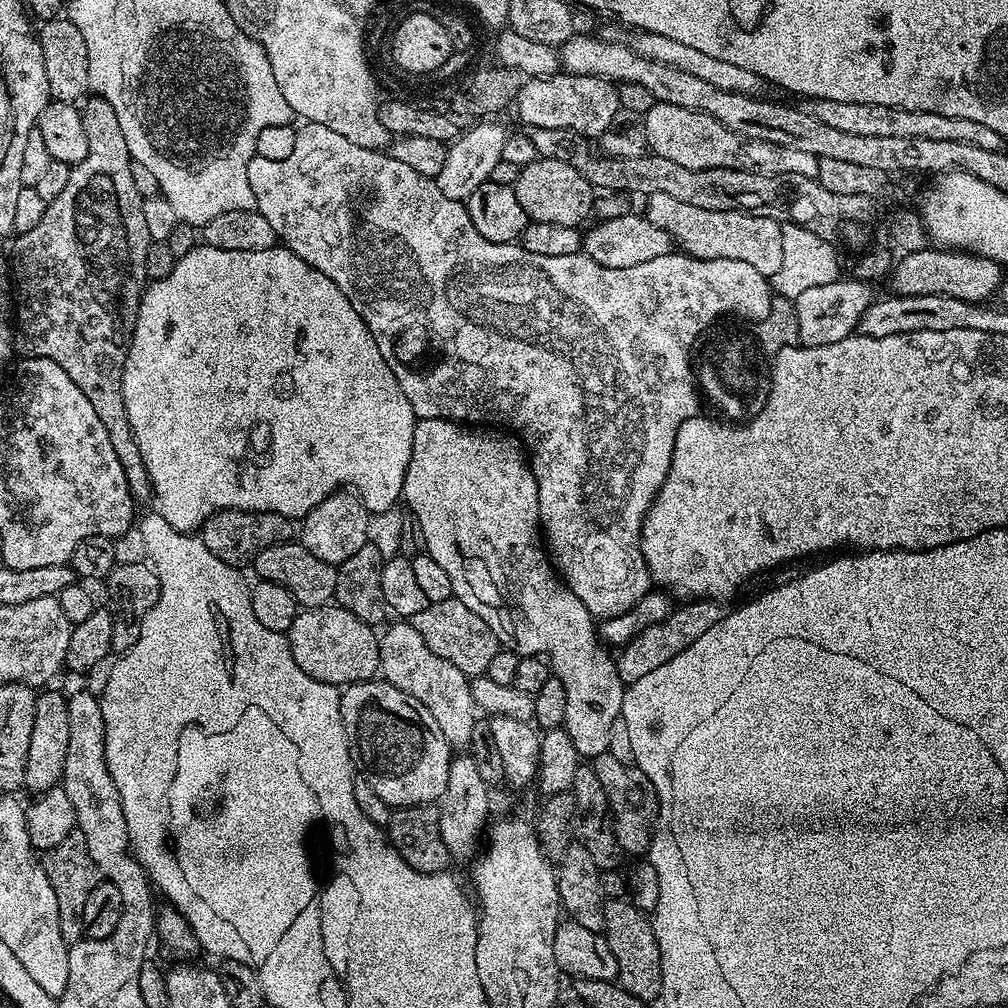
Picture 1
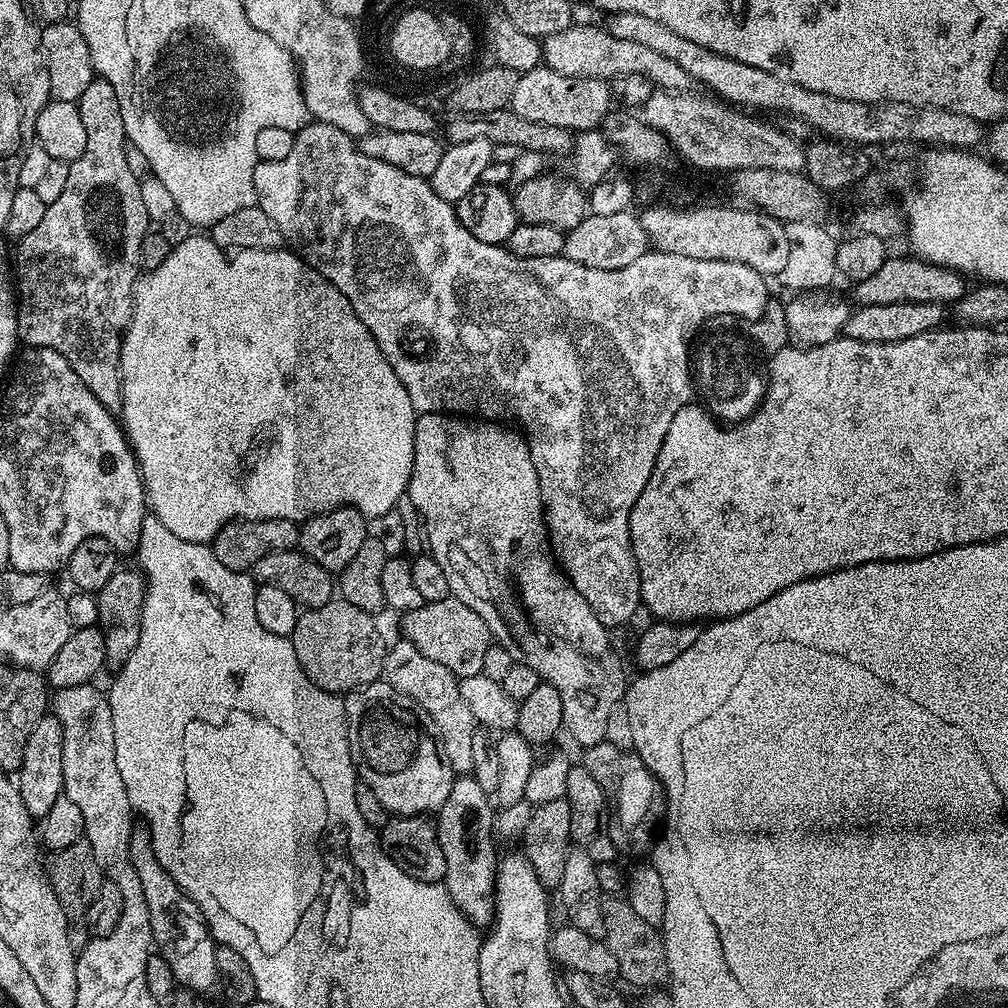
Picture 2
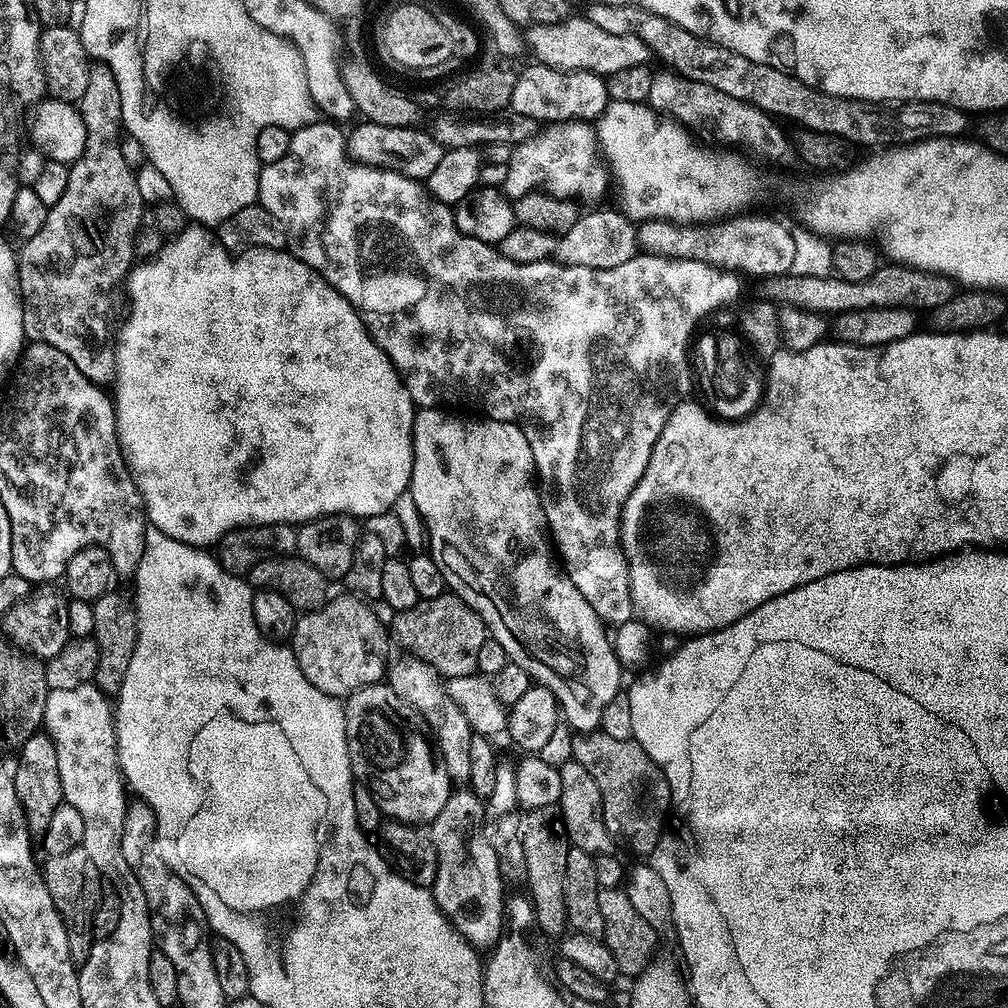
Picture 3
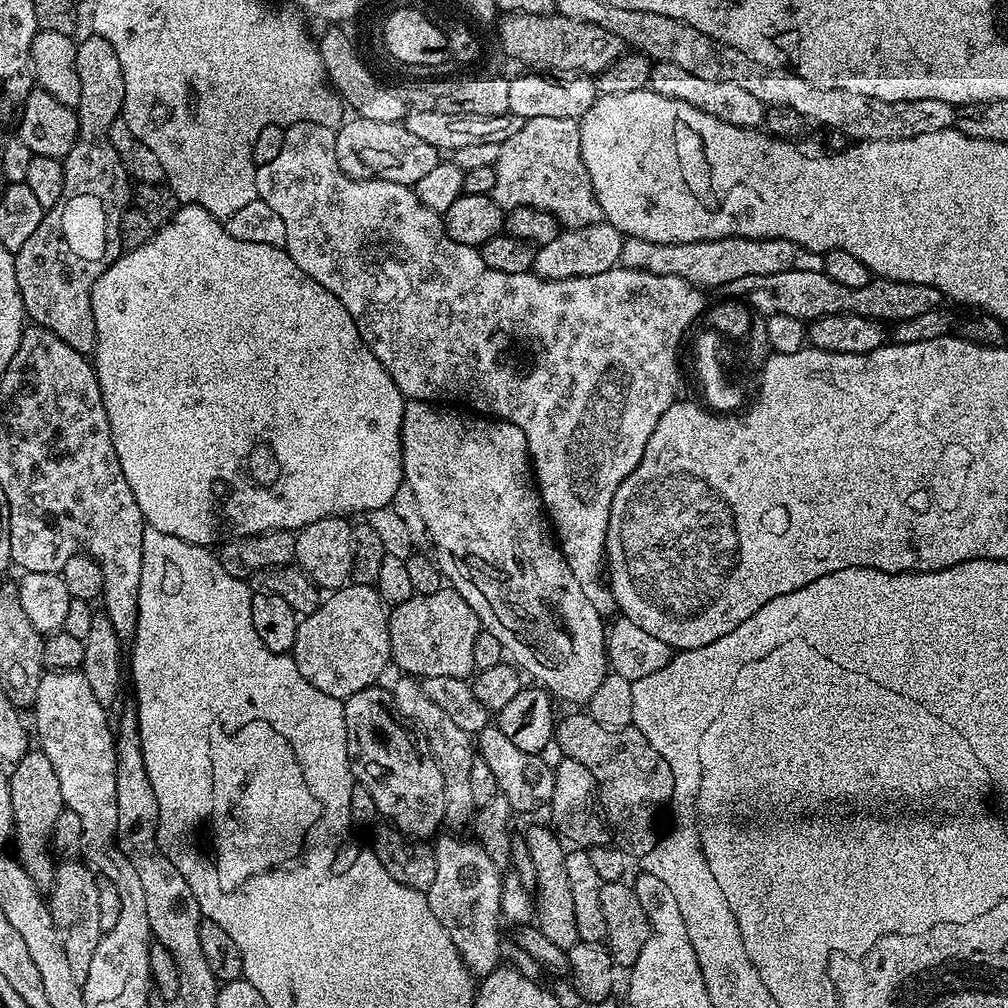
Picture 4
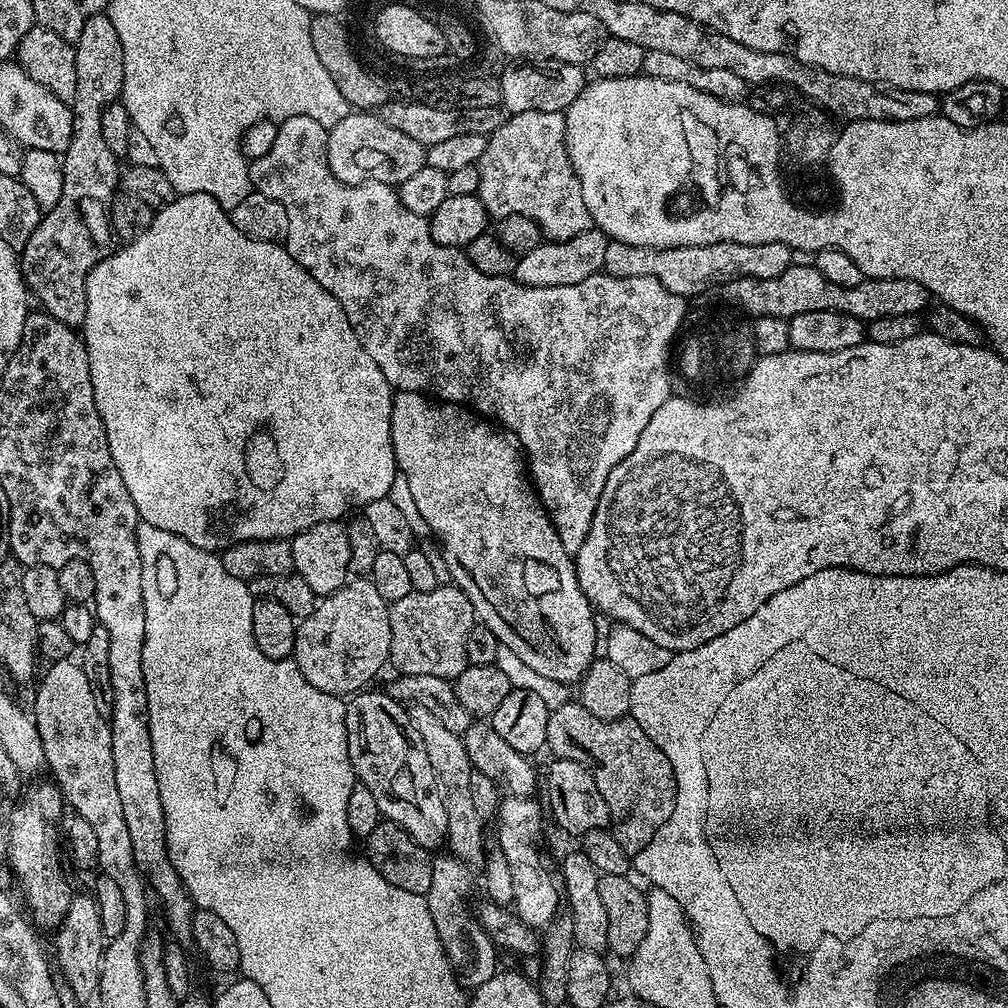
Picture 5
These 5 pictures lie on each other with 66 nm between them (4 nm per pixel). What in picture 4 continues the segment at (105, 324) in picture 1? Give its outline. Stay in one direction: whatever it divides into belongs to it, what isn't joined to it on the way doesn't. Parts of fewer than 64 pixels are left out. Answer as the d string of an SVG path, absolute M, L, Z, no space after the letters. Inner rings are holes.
M95 34L89 37L89 40L81 39L76 46L76 65L78 80L82 82L82 98L74 109L78 118L78 136L74 146L62 160L62 198L58 198L56 205L45 211L38 230L34 230L34 234L30 234L30 238L22 245L22 250L14 254L16 281L27 319L33 325L58 334L58 338L62 338L66 346L74 346L74 350L85 354L91 353L96 347L92 287L122 254L120 223L124 213L129 211L130 201L134 196L125 157L119 156L110 142L110 128L114 120L122 116L124 106L122 62L118 62L118 54L114 54L114 46L110 46L106 38Z

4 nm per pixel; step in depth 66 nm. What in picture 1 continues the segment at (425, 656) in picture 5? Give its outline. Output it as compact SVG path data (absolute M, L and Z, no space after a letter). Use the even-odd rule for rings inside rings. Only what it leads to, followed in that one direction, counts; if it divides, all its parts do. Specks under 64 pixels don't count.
M455 598L429 603L426 610L418 610L418 614L410 617L410 623L414 630L418 630L418 634L422 634L426 646L430 646L438 658L446 658L446 662L458 666L458 670L462 670L462 674L469 678L485 675L487 666L502 649L494 630L490 630L490 626L486 626L486 622L482 622L482 618L478 618L470 606Z

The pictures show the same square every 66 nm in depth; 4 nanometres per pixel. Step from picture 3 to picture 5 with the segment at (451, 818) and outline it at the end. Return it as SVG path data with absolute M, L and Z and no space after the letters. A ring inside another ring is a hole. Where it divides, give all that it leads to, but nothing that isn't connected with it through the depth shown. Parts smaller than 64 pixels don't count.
M443 854L444 856L437 855L432 862L432 886L433 891L431 895L427 897L429 906L432 908L432 917L434 918L434 930L438 932L438 938L442 942L442 950L446 954L448 959L448 965L452 967L452 975L456 977L460 987L465 990L475 990L482 986L482 982L490 982L490 978L496 975L498 971L498 965L496 965L496 955L498 955L498 949L495 944L492 943L492 939L485 934L480 925L470 915L470 912L464 908L455 908L454 905L460 900L460 892L456 888L464 888L468 884L468 876L465 869L462 867L459 860L451 854ZM439 888L452 888L448 893L443 896L439 892Z

